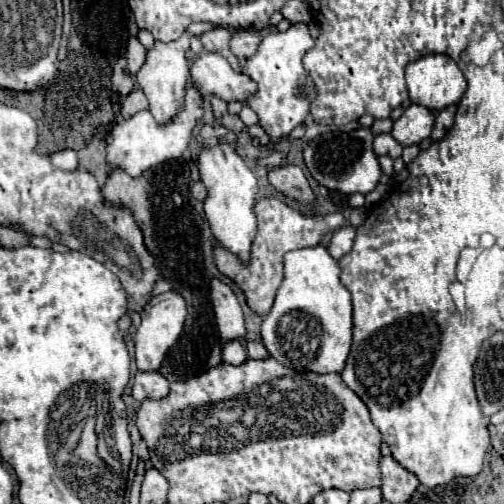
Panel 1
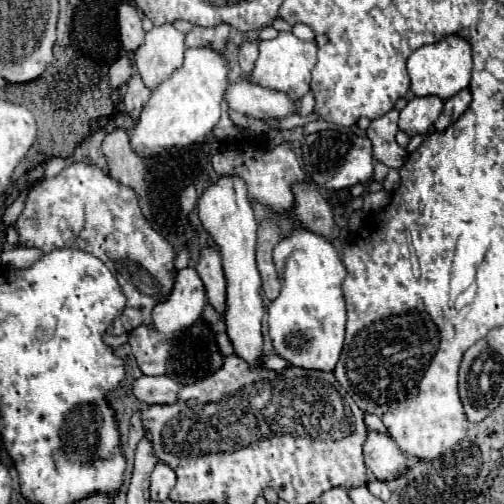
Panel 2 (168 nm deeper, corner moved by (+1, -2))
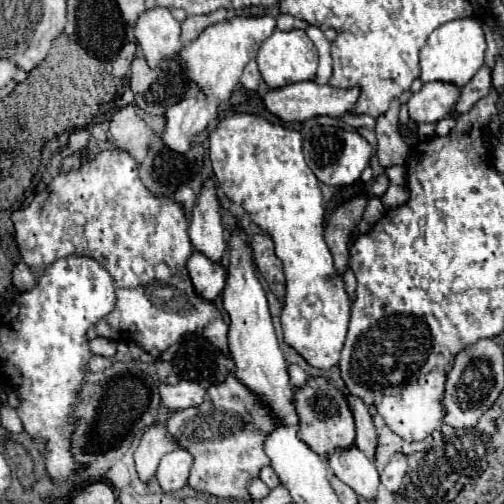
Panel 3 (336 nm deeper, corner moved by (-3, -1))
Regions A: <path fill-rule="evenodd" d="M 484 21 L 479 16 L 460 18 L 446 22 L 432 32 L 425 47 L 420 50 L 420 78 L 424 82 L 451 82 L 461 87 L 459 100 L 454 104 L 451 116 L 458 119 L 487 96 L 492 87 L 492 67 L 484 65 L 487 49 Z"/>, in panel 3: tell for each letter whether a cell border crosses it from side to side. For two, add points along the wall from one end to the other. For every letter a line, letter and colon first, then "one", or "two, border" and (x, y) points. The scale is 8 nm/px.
A: two, border (484, 65), (472, 76), (462, 88)

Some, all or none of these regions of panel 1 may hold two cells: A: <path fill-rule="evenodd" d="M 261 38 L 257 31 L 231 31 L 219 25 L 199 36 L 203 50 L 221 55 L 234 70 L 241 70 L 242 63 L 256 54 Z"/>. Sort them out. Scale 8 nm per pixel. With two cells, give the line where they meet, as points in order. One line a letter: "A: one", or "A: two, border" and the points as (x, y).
A: two, border (232, 31), (228, 45), (231, 52), (241, 63)

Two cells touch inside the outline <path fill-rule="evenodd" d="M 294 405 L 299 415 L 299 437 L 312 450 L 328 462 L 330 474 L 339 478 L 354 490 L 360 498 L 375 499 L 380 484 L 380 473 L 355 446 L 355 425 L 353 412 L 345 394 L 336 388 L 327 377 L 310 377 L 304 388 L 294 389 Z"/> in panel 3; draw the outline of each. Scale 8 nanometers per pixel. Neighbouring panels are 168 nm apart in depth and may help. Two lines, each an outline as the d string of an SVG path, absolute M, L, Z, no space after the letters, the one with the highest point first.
M310 377L304 388L294 389L294 405L299 415L299 437L319 456L326 458L335 448L350 448L355 444L353 412L345 394L327 377Z
M357 446L335 448L326 456L330 474L354 490L360 498L375 499L380 484L380 473Z

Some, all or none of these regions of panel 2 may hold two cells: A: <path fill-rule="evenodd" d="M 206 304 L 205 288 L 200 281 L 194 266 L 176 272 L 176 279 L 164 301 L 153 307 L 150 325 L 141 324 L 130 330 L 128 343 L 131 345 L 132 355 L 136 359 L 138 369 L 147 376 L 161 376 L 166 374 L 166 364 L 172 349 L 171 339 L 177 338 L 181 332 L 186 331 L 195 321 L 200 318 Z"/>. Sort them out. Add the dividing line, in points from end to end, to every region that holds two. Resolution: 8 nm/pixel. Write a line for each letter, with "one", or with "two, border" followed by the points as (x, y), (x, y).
A: one

